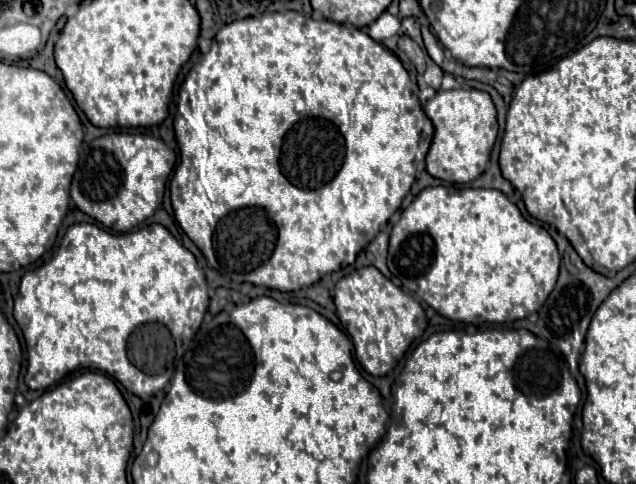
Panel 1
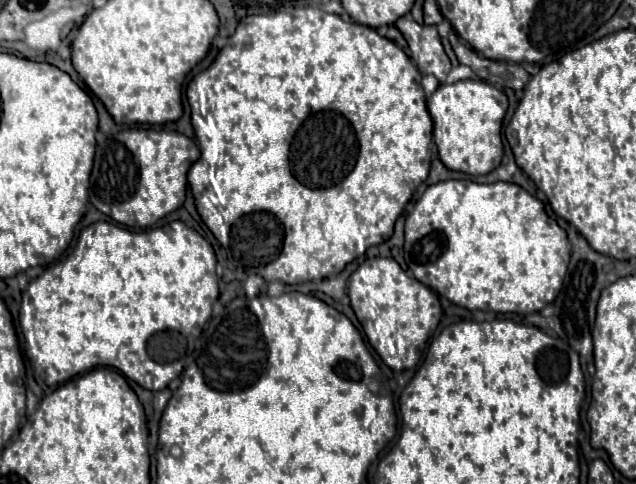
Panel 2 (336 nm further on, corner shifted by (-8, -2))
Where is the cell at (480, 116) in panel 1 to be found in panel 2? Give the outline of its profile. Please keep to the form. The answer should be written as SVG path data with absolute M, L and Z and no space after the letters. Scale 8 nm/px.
M472 78L454 84L440 84L428 98L428 112L434 120L434 138L440 160L450 168L466 174L492 172L504 154L502 120L508 110L508 98L496 86Z

